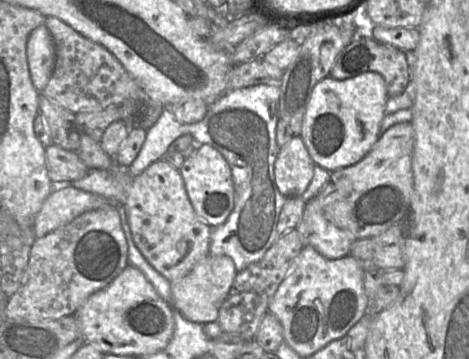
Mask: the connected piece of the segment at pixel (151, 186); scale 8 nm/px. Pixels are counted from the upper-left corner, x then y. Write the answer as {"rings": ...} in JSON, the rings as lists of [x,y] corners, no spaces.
{"rings":[[[164,159],[132,179],[123,207],[135,246],[168,281],[180,280],[209,255],[213,228],[196,214],[180,171]]]}

